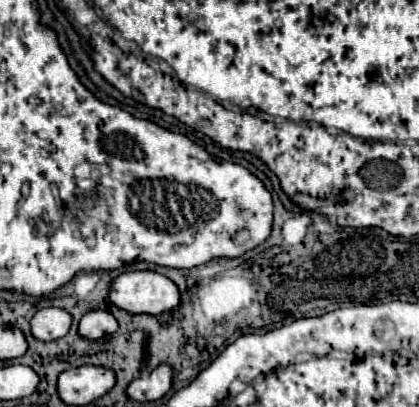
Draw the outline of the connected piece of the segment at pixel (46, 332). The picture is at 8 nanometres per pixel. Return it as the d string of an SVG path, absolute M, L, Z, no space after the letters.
M44 308L44 310L38 310L32 320L30 320L30 330L32 330L32 336L36 340L42 340L42 342L50 342L50 340L56 340L56 338L62 338L68 334L70 330L70 314L62 308Z

